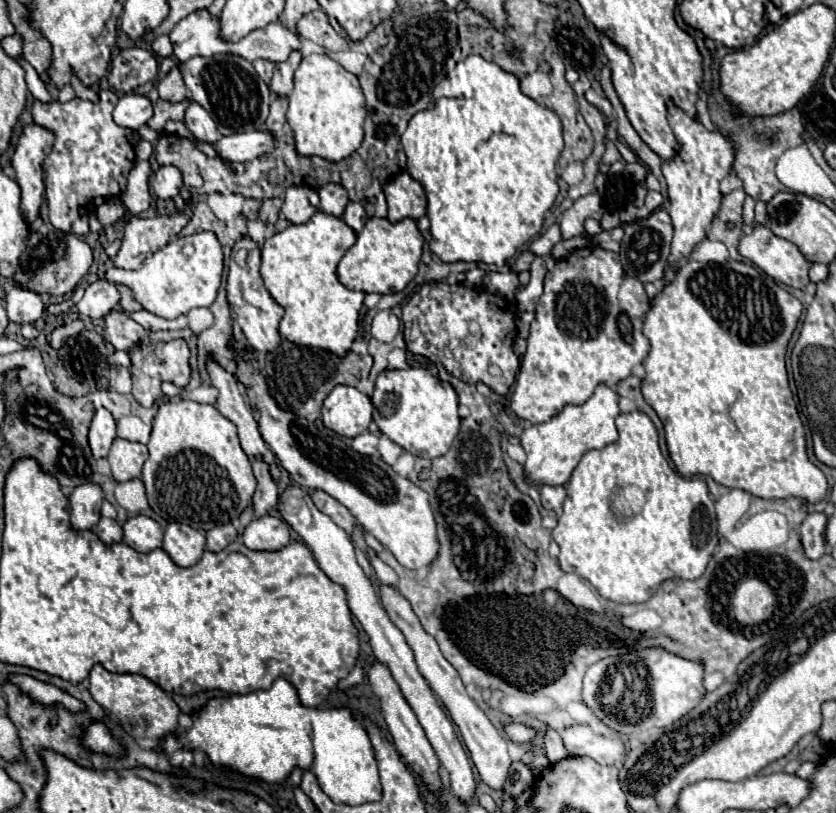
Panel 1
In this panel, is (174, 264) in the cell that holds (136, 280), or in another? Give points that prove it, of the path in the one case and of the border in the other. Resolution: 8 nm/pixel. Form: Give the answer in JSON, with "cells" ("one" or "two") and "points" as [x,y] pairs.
{"cells":"one","points":[[140,278]]}

